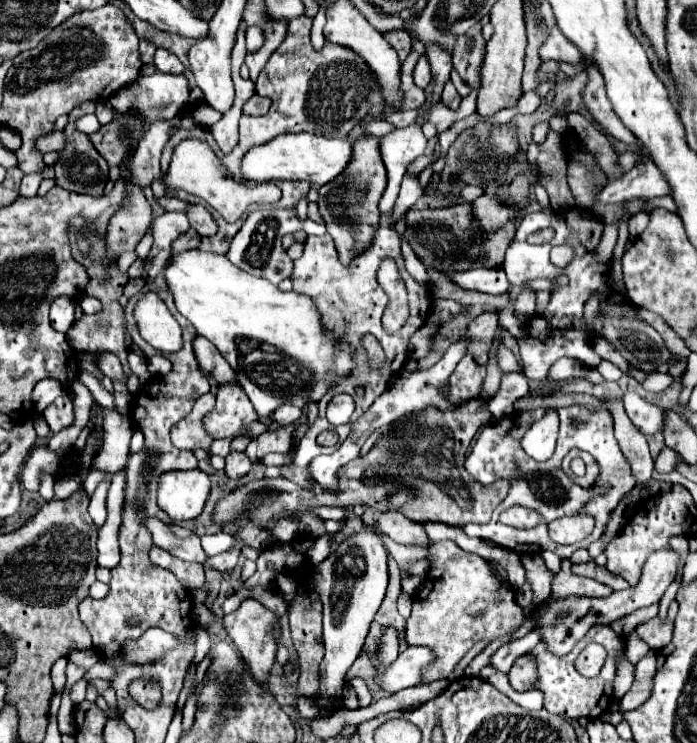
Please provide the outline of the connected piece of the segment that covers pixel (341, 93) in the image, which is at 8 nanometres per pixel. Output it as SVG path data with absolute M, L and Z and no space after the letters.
M305 15L289 21L285 41L271 55L271 59L267 61L265 69L259 73L259 79L257 79L257 93L271 97L273 105L269 113L263 117L242 115L239 121L239 142L230 154L224 155L220 152L207 129L191 127L191 129L177 129L171 135L171 141L167 141L167 145L163 147L163 155L171 155L175 145L179 145L183 137L195 137L207 142L234 179L244 183L240 165L245 153L255 145L265 145L277 135L315 131L315 135L347 137L349 131L355 125L359 125L363 117L367 117L367 111L371 105L383 103L383 95L379 91L377 77L371 73L371 69L363 63L361 57L351 53L351 49L325 43L321 51L315 51L309 39L311 23L313 21Z

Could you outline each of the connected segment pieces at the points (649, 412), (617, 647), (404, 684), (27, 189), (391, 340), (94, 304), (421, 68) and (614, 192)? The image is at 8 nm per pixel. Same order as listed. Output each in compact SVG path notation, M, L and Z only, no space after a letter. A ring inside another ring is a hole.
M623 393L623 407L643 435L651 435L663 429L663 409L647 403L637 393Z
M593 625L589 629L589 633L583 637L583 641L579 641L575 645L575 649L567 655L555 655L547 649L547 645L543 645L543 641L539 641L529 651L529 655L535 659L535 665L537 665L537 679L535 679L533 687L543 693L543 697L545 697L543 707L549 713L565 715L565 717L571 717L571 719L579 719L579 717L597 719L603 713L607 713L611 699L613 699L613 679L615 679L615 671L617 671L617 661L619 661L619 655L623 653L623 649L625 649L625 639L621 635L617 635L609 625ZM589 643L599 643L607 649L605 665L595 679L587 679L587 677L579 675L573 667L573 661L583 651L583 647L589 645Z
M407 647L399 657L377 675L377 683L383 691L397 693L401 689L419 685L421 671L433 663L435 655L427 647Z
M31 173L31 175L25 175L23 181L21 181L21 195L23 197L35 197L37 195L37 189L39 189L39 183L41 183L41 175L39 173Z
M405 177L403 179L403 185L401 185L401 191L397 195L397 201L393 205L393 211L391 213L381 213L381 221L379 221L379 227L377 227L377 233L371 241L371 247L367 251L361 253L361 257L355 257L349 265L343 265L337 257L337 249L335 249L335 243L333 239L325 233L321 237L307 237L305 241L305 251L303 255L293 263L293 273L291 273L291 281L293 281L293 291L295 293L303 293L303 295L309 295L315 299L321 315L323 315L323 321L327 321L327 325L337 331L341 335L347 337L347 343L351 343L355 349L357 349L357 371L355 375L343 379L339 385L331 387L327 391L327 395L319 401L319 417L315 419L315 423L309 427L309 431L303 435L297 451L295 451L295 459L291 463L287 463L283 469L281 469L281 477L289 479L289 481L295 481L297 485L301 485L303 489L311 489L315 485L315 479L309 475L309 465L311 461L317 457L317 455L327 455L327 453L333 453L347 437L349 433L349 425L339 425L339 427L333 427L327 419L325 419L325 407L327 403L331 401L331 397L339 395L339 393L349 393L355 403L357 403L357 411L353 413L353 421L357 421L371 405L373 401L389 387L389 381L395 377L397 371L403 369L405 361L409 359L409 351L407 351L407 343L409 343L409 335L415 333L415 329L419 329L425 319L427 319L427 313L431 309L431 295L427 291L427 287L419 281L415 281L409 273L405 273L405 285L407 285L407 293L409 293L409 317L407 317L407 323L405 327L399 331L399 333L387 333L381 325L381 317L383 317L383 311L387 307L387 293L381 289L381 285L377 283L375 275L377 275L377 263L381 263L385 257L391 257L397 261L399 269L405 269L405 263L403 263L403 255L401 255L401 249L399 249L399 243L401 243L401 237L391 229L401 217L407 215L409 207L417 203L417 199L423 195L421 187L419 187L419 179L417 177ZM363 335L373 335L377 337L377 341L381 343L383 351L387 353L387 365L379 367L379 369L373 369L367 365L367 357L363 353L363 347L361 347L361 339ZM357 387L363 387L365 393L363 397L359 397L355 393ZM325 429L333 429L339 433L339 443L333 445L333 447L319 447L315 443L315 437L325 431Z
M83 295L83 297L81 297L79 307L81 307L83 313L87 313L87 315L101 311L101 303L99 303L95 297L89 297L89 295Z
M425 55L417 61L417 67L413 71L413 79L415 79L415 85L421 87L421 89L425 89L429 85L429 81L431 81L431 69L429 69L429 61L427 61Z
M643 159L621 179L609 181L607 187L597 195L597 201L614 204L637 197L663 197L669 193L671 189L663 173L659 173L659 167L653 161Z

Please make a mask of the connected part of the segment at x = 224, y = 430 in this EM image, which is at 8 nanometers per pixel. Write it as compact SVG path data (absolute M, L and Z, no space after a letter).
M221 387L217 393L215 409L205 417L205 429L215 437L235 437L243 427L257 421L257 413L247 399L245 391L237 387Z

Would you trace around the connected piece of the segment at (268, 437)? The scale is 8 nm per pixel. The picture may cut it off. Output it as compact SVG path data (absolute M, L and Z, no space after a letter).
M287 425L287 427L279 427L273 431L265 431L263 435L259 435L257 439L257 457L263 457L267 453L291 453L295 447L293 441L293 433L295 433L297 425Z

